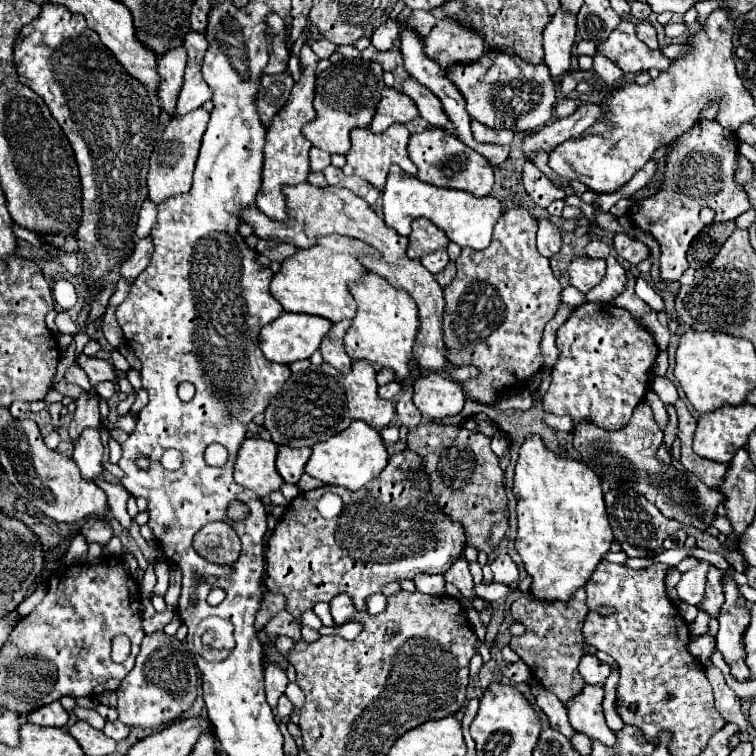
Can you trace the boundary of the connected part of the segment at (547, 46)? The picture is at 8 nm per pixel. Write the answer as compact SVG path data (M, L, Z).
M559 10L543 30L543 64L549 68L553 78L561 76L569 68L575 30L575 16L563 16L563 10Z

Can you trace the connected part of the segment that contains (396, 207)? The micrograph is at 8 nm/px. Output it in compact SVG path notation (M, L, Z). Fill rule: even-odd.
M387 174L387 182L383 188L383 214L385 214L385 224L397 230L399 236L409 236L411 232L411 222L415 218L425 216L433 224L437 224L449 240L457 242L461 248L469 246L473 250L483 250L489 246L491 236L493 236L493 226L497 218L501 216L501 202L485 196L485 198L475 198L469 192L463 190L447 190L447 188L437 188L427 182L417 180L415 176L409 174Z

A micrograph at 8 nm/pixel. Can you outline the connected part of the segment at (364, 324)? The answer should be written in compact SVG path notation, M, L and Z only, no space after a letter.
M367 272L359 282L353 282L349 292L357 302L357 314L343 338L347 356L351 360L367 360L377 368L393 368L397 380L403 382L409 372L409 358L413 356L415 328L419 328L415 302L405 290L391 286L375 272Z

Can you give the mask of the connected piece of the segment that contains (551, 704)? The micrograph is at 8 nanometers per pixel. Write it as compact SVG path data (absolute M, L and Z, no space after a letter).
M531 678L529 684L539 690L539 692L537 692L537 698L535 698L535 704L547 714L551 728L557 730L557 732L561 732L567 740L571 740L573 734L575 734L575 730L573 730L571 724L569 724L567 710L563 708L563 704L559 704L559 700L555 700L555 696L551 696L545 688L539 688L539 684L535 684L535 678Z

